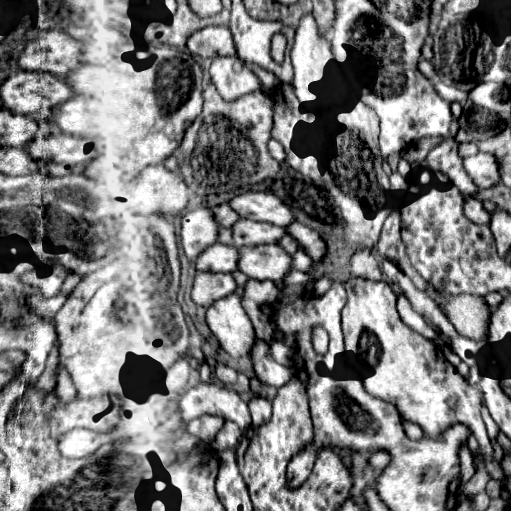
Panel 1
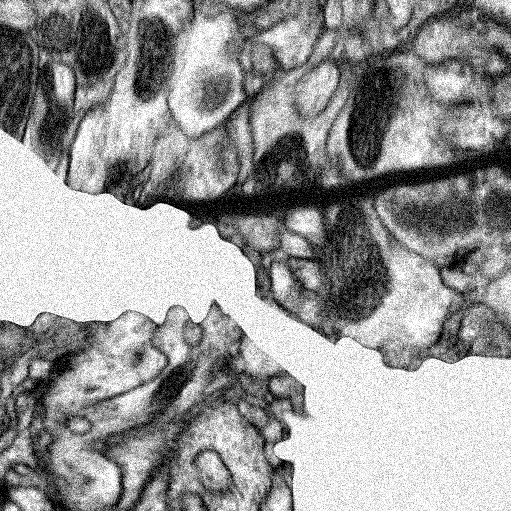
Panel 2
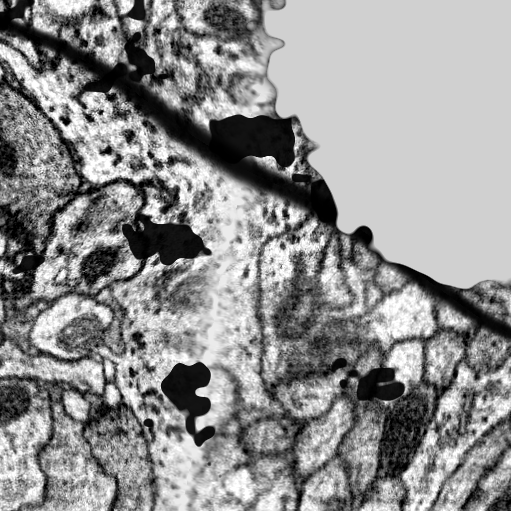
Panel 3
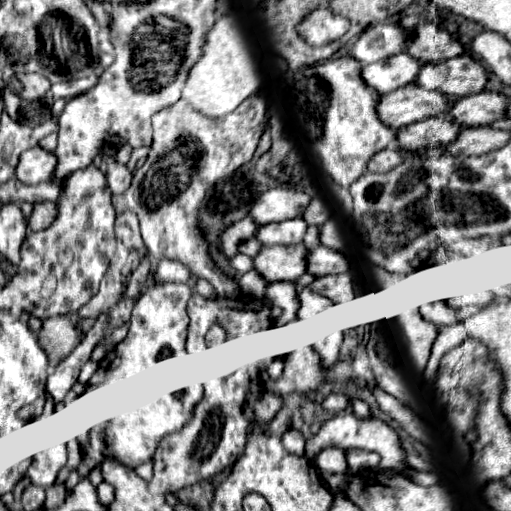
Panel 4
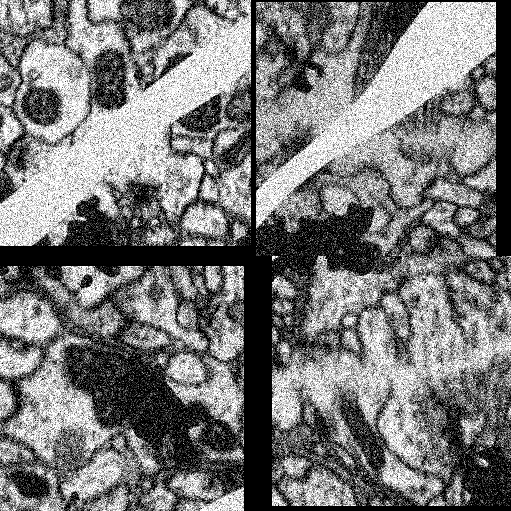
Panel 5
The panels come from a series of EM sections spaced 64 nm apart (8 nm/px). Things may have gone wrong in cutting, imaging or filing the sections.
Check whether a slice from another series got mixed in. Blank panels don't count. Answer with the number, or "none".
3

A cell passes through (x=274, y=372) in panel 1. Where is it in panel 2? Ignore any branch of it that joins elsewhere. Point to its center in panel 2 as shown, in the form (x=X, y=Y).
(x=223, y=376)

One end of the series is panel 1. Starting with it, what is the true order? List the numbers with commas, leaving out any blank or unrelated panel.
1, 4, 2, 5

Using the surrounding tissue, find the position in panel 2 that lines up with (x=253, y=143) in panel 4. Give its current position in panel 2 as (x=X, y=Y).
(x=236, y=165)

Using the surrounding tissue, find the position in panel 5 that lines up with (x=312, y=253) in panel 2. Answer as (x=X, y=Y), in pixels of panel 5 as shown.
(x=449, y=107)

